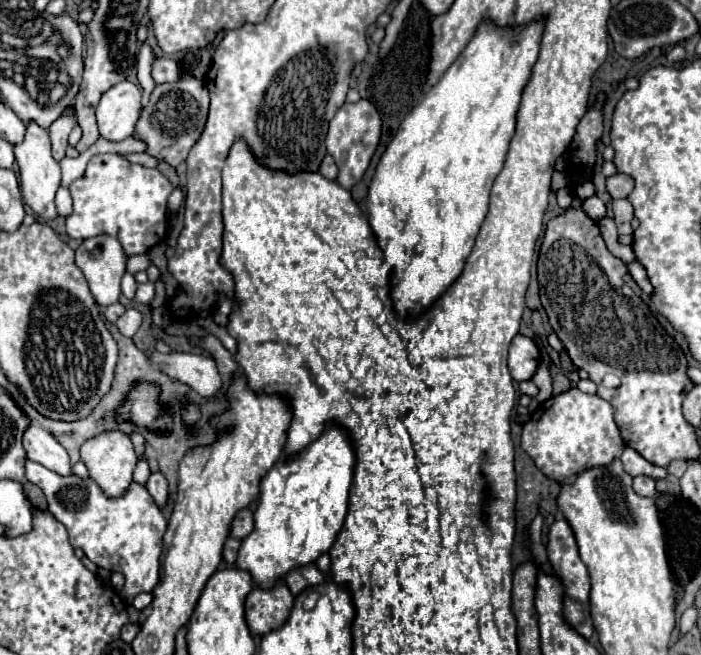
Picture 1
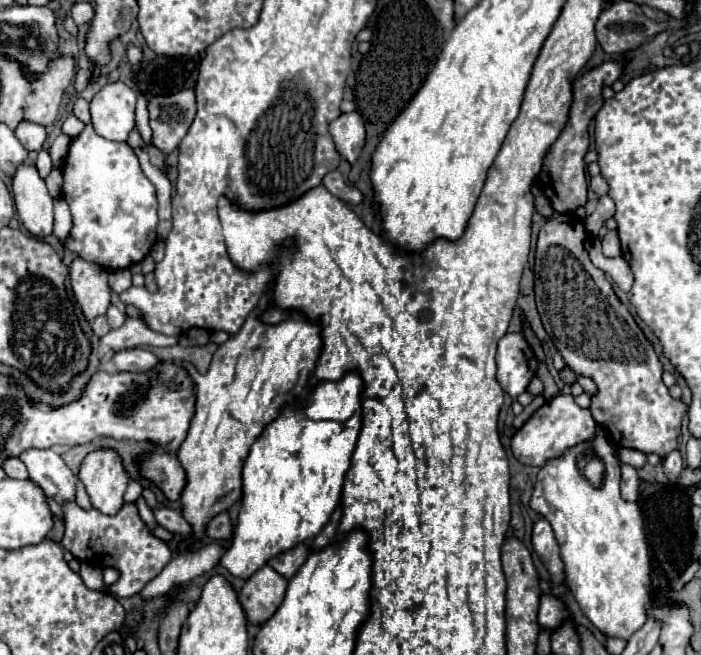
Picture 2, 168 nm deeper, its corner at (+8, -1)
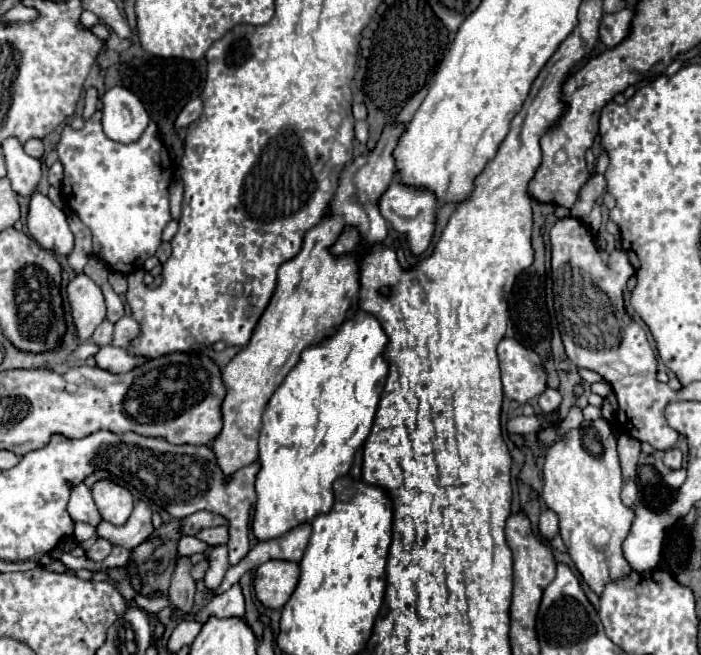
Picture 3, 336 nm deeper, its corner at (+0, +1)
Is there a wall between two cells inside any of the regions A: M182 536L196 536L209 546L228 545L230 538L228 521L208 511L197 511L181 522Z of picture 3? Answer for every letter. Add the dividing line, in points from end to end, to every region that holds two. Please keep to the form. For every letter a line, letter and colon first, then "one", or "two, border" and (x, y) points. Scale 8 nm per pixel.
A: two, border (227, 525), (205, 527), (196, 535)

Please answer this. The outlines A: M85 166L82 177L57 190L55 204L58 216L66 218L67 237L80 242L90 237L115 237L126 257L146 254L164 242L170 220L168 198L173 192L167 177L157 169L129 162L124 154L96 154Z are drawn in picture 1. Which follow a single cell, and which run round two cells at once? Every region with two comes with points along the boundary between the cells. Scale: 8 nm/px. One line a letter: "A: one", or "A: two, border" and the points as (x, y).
A: two, border (68, 187), (72, 202), (72, 212), (65, 217)

